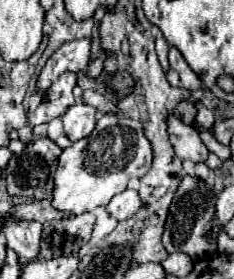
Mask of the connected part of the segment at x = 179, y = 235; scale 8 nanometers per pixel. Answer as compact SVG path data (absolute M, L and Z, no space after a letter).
M183 177L179 189L175 191L173 203L169 207L169 217L165 223L165 235L163 235L163 245L169 253L173 251L183 251L187 253L191 259L199 259L199 257L211 257L213 253L213 243L209 243L205 239L205 233L211 229L211 217L213 217L213 209L215 209L215 193L211 191L209 183L199 181L195 177Z

